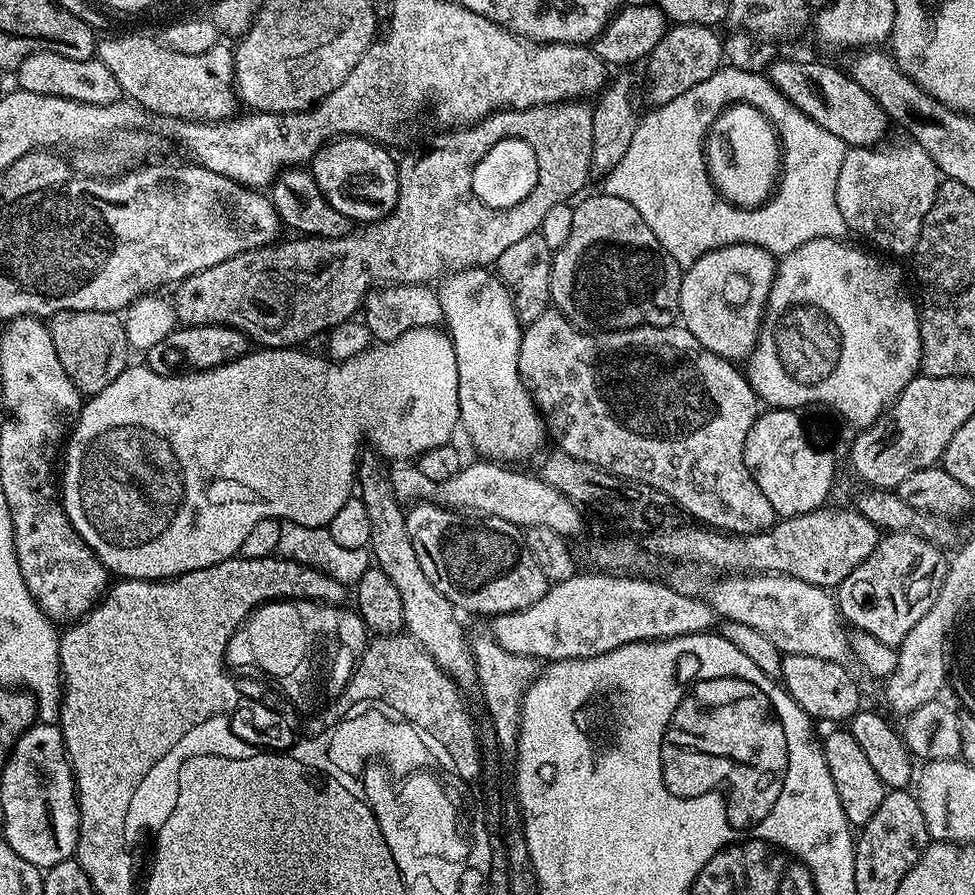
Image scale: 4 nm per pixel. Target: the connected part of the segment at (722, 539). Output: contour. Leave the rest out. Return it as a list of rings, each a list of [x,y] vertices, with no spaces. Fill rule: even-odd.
[[[832,507],[815,508],[801,516],[785,516],[777,519],[770,530],[753,536],[733,536],[707,526],[672,526],[649,535],[652,537],[648,540],[648,548],[668,560],[676,560],[672,562],[705,564],[708,568],[717,568],[720,574],[781,572],[819,588],[836,590],[859,564],[870,558],[876,543],[882,539],[882,532],[861,512],[851,507]]]

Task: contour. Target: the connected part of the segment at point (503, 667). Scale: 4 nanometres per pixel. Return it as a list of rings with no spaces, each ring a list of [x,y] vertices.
[[[490,634],[473,635],[470,643],[472,657],[476,662],[476,681],[479,691],[482,690],[484,694],[484,702],[488,706],[488,714],[492,718],[490,727],[496,735],[497,747],[503,755],[505,752],[508,758],[515,757],[516,743],[520,737],[520,711],[524,701],[524,690],[537,675],[537,661],[530,656],[512,654]]]

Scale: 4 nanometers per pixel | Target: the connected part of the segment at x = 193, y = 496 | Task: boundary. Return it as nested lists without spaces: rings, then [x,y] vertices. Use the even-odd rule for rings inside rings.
[[[439,327],[406,330],[406,334],[402,334],[398,338],[373,343],[366,351],[358,353],[357,356],[351,356],[349,360],[341,360],[339,362],[331,358],[325,358],[323,355],[321,355],[322,357],[307,356],[306,353],[300,351],[304,350],[301,350],[296,346],[290,348],[261,347],[259,350],[249,350],[244,356],[238,357],[237,360],[228,361],[225,364],[218,365],[217,368],[188,370],[186,371],[188,373],[186,373],[185,376],[174,376],[178,374],[166,374],[170,376],[163,376],[162,373],[155,372],[152,368],[136,368],[136,366],[130,366],[122,374],[118,374],[118,378],[114,378],[114,382],[110,382],[110,386],[106,386],[106,390],[102,390],[97,396],[91,397],[91,399],[81,407],[80,416],[72,426],[72,431],[66,441],[66,447],[63,449],[62,456],[70,456],[70,451],[72,451],[74,460],[78,460],[78,458],[82,456],[82,452],[86,450],[86,446],[88,446],[90,450],[96,450],[96,448],[100,446],[100,450],[106,452],[104,486],[88,484],[90,488],[96,490],[96,496],[98,496],[98,504],[100,504],[100,508],[98,508],[96,512],[92,512],[90,508],[86,508],[86,518],[84,518],[84,520],[86,520],[86,522],[106,522],[106,524],[102,524],[102,526],[106,526],[106,530],[98,530],[98,532],[106,532],[106,540],[110,540],[110,544],[108,544],[108,542],[104,542],[104,544],[96,544],[96,548],[94,549],[94,546],[90,546],[90,550],[94,550],[96,557],[107,566],[111,573],[114,573],[117,577],[125,580],[167,580],[173,576],[181,576],[187,572],[202,570],[206,566],[214,566],[218,562],[226,562],[227,560],[233,559],[233,557],[241,551],[247,535],[250,534],[251,530],[253,530],[258,522],[272,517],[276,517],[276,519],[281,522],[301,524],[304,528],[323,528],[330,522],[330,518],[334,511],[334,502],[349,499],[349,497],[353,495],[354,481],[358,476],[358,453],[361,451],[360,439],[362,439],[363,436],[373,444],[369,445],[371,445],[371,447],[375,449],[385,461],[412,462],[422,454],[426,454],[426,450],[434,450],[438,446],[449,443],[449,441],[453,439],[452,435],[454,435],[455,432],[458,432],[458,425],[460,422],[460,407],[458,406],[458,366],[456,365],[456,359],[454,358],[452,337],[448,335],[447,331],[441,330]]]

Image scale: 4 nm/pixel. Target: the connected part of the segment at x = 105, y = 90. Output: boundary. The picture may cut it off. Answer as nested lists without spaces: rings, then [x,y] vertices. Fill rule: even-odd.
[[[39,52],[30,54],[30,58],[22,58],[22,62],[14,70],[19,91],[30,94],[46,94],[58,98],[70,98],[74,102],[86,102],[94,106],[106,106],[117,103],[122,93],[114,74],[95,58],[79,60],[78,58],[62,58],[62,54]]]

